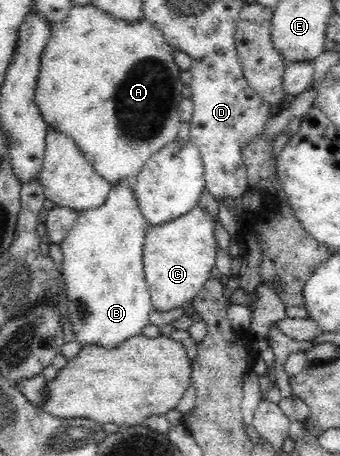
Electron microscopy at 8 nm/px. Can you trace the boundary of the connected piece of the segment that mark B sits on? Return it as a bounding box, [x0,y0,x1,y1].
[60,179,154,347]

